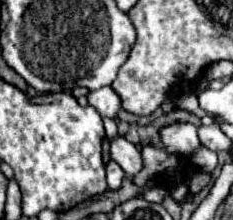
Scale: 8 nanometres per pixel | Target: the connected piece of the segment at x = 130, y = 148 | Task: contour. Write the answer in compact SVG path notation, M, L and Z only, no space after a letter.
M118 136L111 142L110 157L127 175L135 175L141 169L141 153L124 137Z

